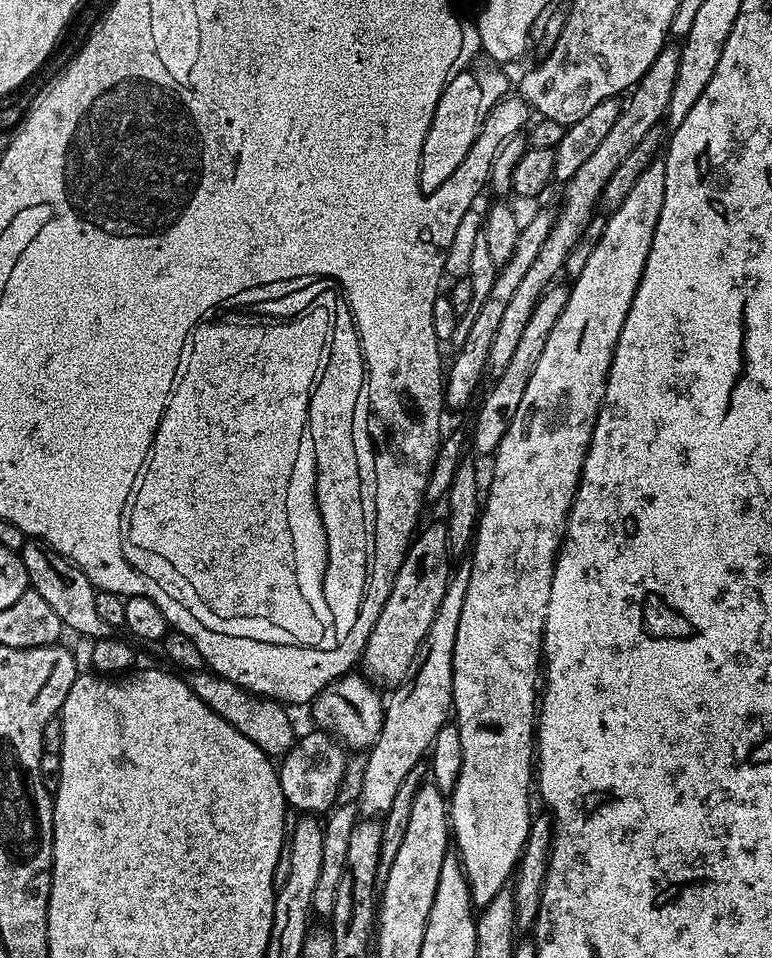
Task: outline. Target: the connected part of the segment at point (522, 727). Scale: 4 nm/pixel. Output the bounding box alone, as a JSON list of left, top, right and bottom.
[448,158,666,906]

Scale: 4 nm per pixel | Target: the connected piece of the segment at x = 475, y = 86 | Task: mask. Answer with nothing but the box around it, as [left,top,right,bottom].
[418,58,509,194]

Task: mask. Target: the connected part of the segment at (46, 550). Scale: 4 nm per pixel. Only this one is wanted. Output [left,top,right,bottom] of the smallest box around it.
[18,538,114,640]

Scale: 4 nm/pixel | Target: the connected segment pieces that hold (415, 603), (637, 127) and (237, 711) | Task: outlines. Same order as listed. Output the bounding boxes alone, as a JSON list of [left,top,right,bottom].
[[362,522,450,686],[487,46,679,380],[187,670,298,758]]

